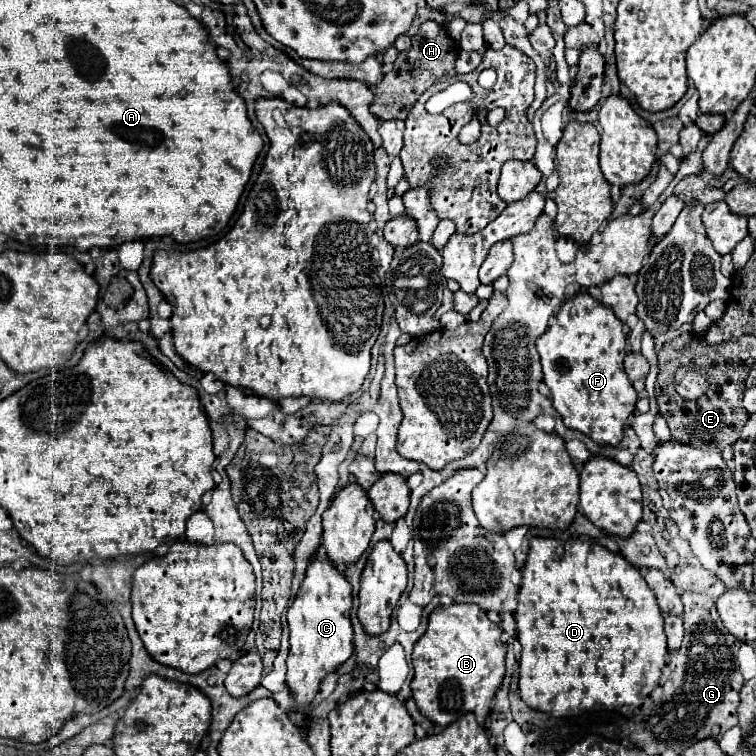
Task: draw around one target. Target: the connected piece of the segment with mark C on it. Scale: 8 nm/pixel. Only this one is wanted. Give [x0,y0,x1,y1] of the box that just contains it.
[287,556,353,706]

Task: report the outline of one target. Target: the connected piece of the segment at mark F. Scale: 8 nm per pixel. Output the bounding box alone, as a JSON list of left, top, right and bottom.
[537,292,637,446]

